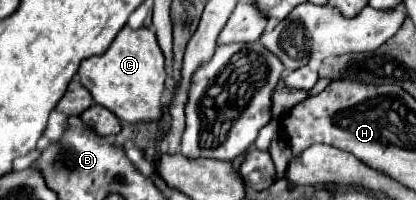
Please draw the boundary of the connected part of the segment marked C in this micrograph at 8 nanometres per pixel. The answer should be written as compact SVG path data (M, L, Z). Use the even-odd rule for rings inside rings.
M124 26L112 46L102 56L92 56L82 60L78 68L80 82L88 88L94 102L114 112L124 122L138 120L160 120L160 98L164 92L166 70L164 54L156 42L156 34L150 28L132 30Z

